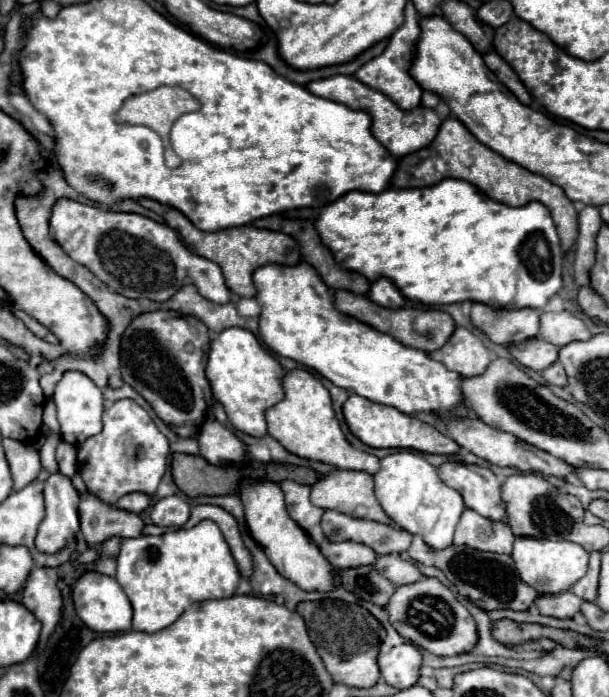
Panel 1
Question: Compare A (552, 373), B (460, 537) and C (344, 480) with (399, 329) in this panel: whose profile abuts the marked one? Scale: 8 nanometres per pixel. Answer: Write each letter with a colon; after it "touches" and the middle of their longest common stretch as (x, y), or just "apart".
A: apart
B: apart
C: apart

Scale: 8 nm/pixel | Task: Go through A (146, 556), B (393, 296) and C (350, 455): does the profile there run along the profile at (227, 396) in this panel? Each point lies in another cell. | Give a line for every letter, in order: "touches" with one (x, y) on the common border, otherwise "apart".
A: apart
B: apart
C: touches (276, 403)

